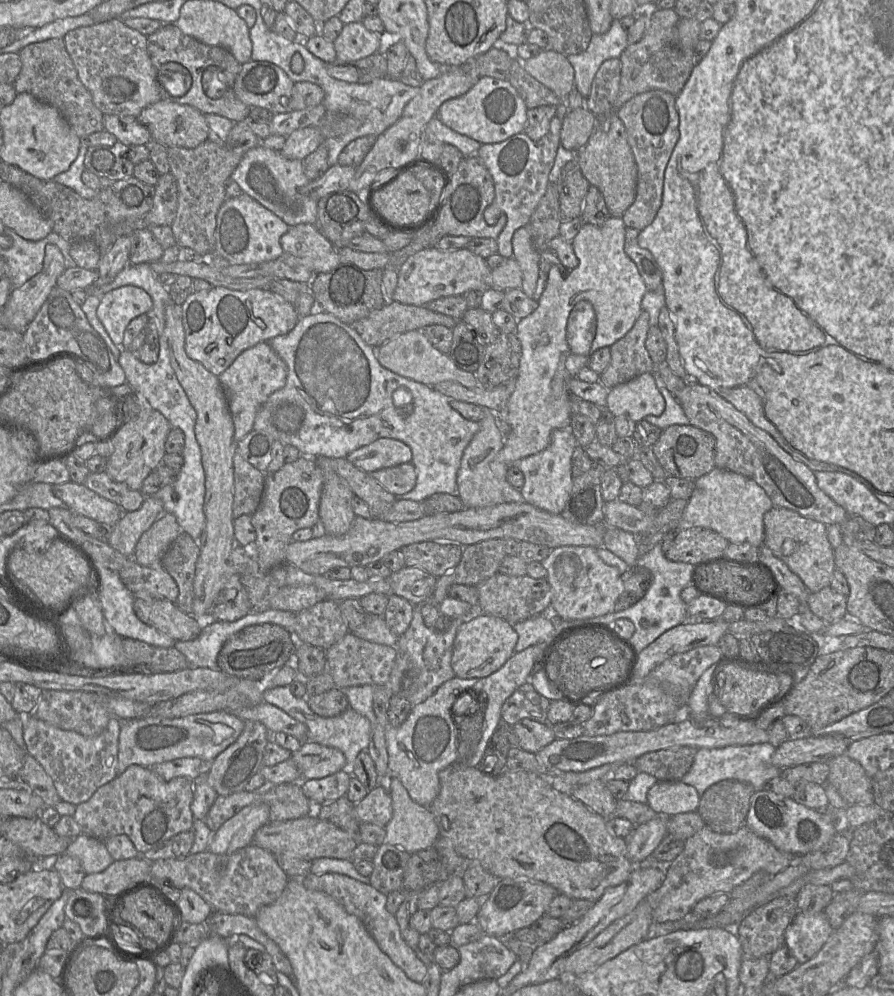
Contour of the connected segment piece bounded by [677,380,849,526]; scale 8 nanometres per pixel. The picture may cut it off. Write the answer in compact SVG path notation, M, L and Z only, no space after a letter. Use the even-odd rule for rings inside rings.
M687 381L677 395L690 424L709 432L715 438L715 467L741 474L755 481L775 507L786 508L799 515L825 524L840 524L849 515L817 485L814 472L794 459L765 431L755 426L730 402L707 386Z

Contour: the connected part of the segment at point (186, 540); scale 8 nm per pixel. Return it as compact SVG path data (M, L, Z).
M182 532L170 545L160 563L178 586L179 593L175 604L181 611L191 615L194 602L194 577L199 554L199 543Z

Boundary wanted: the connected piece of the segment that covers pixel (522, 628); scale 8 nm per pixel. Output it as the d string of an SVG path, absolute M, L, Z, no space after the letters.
M550 613L537 615L512 625L518 634L515 652L546 642L559 627L559 622Z

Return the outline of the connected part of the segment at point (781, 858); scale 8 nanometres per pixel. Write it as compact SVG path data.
M743 825L735 833L730 834L716 833L705 826L685 841L681 854L666 865L666 877L663 884L648 895L648 900L653 906L654 924L682 919L692 911L694 905L701 899L715 893L729 894L756 872L765 871L773 876L789 866L794 857L795 855L793 854L778 850L769 841L755 834L746 825Z

